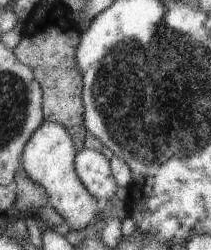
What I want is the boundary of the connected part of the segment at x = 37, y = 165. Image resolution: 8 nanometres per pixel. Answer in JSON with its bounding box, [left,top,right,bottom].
[21,121,104,234]

